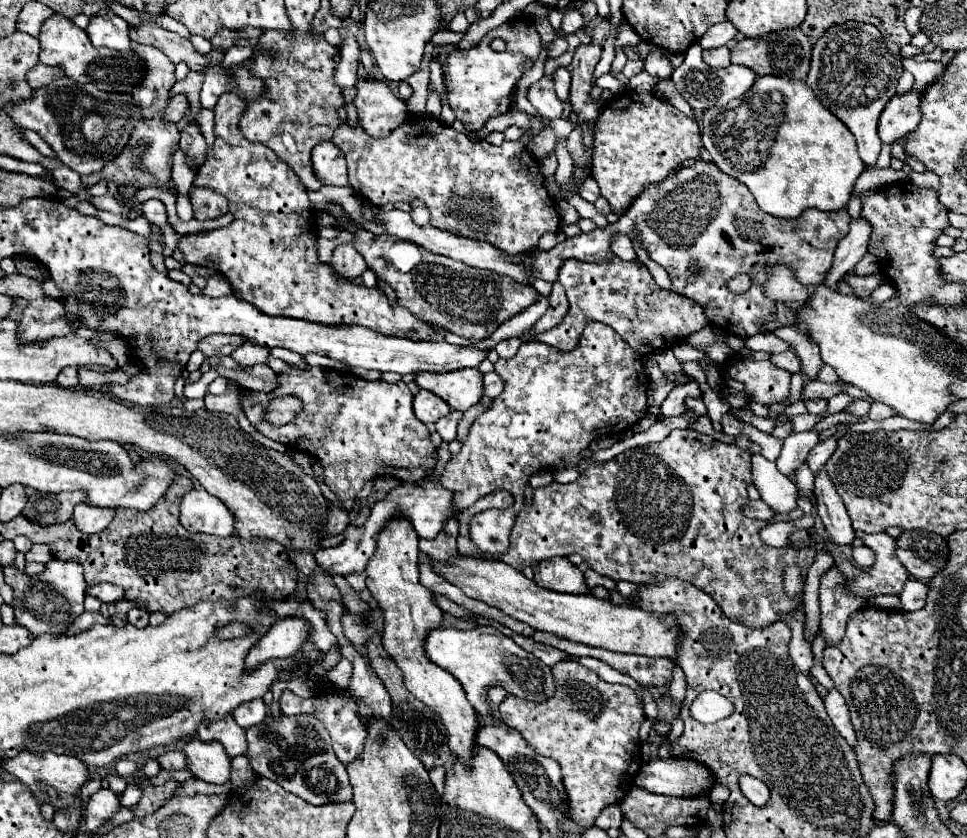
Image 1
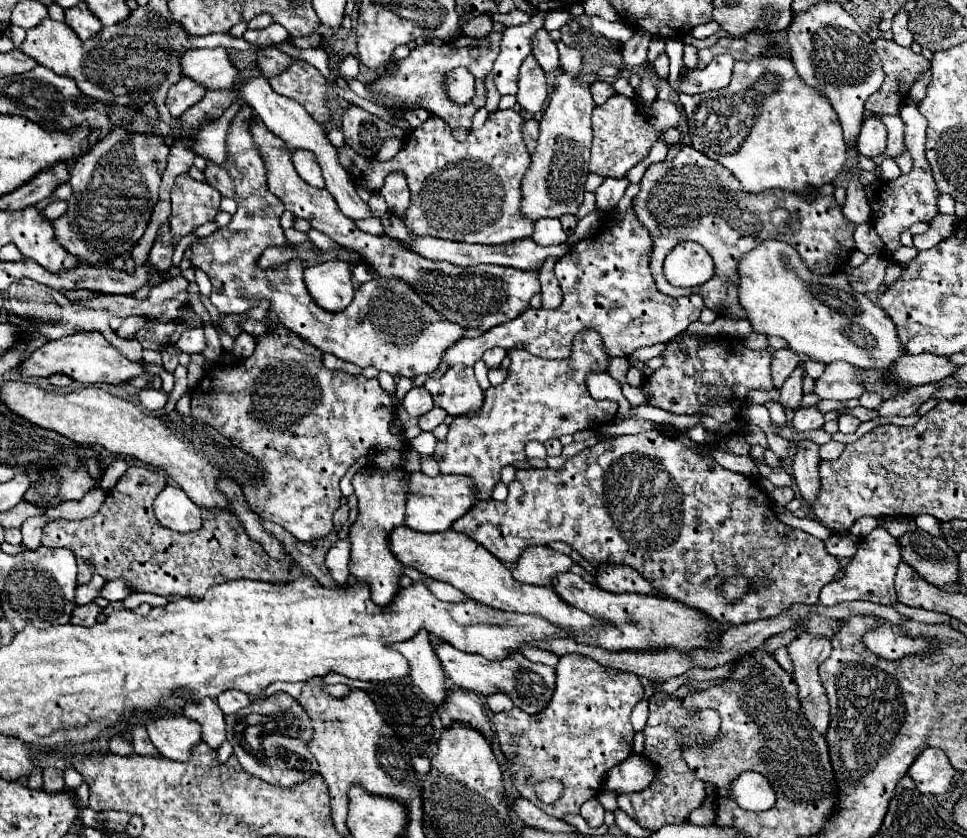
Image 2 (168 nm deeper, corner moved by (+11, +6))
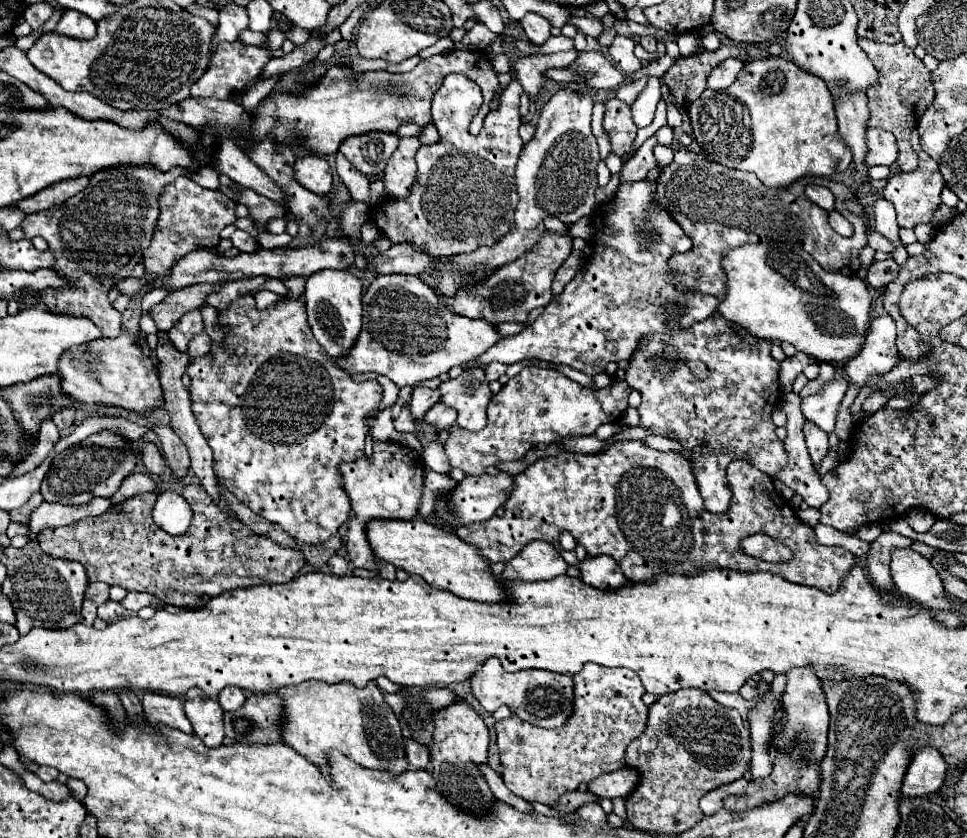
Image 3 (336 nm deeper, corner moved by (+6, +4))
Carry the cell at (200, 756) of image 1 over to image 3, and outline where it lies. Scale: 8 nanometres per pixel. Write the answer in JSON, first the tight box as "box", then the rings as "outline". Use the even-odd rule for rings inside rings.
{"box":[140,693,194,733],"outline":[[[142,693],[140,695],[142,707],[144,707],[144,715],[146,721],[152,727],[174,727],[180,729],[184,733],[194,733],[190,721],[184,715],[182,709],[182,701],[178,697],[168,697],[168,695],[160,695],[160,693]]]}

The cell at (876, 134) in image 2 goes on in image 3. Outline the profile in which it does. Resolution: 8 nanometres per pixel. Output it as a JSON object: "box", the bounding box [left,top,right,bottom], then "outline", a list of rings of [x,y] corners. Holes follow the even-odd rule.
{"box":[866,129,896,165],"outline":[[[868,129],[866,133],[868,137],[868,155],[866,155],[866,163],[872,165],[892,165],[896,161],[896,139],[890,131],[882,131],[882,129]]]}

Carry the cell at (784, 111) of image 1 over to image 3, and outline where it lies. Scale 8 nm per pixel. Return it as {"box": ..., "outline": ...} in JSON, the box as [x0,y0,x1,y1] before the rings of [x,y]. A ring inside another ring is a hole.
{"box":[688,57,852,189],"outline":[[[766,57],[746,63],[726,91],[706,89],[688,107],[688,115],[694,129],[692,135],[708,159],[726,167],[750,171],[770,189],[786,189],[806,175],[830,177],[848,169],[852,163],[852,153],[838,135],[834,99],[826,83],[784,57]]]}

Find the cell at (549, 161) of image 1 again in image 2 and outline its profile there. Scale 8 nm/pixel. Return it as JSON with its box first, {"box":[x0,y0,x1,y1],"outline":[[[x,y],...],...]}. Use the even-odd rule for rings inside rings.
{"box":[521,119,537,151],"outline":[[[535,119],[525,121],[521,133],[523,133],[523,141],[525,141],[527,149],[533,151],[533,145],[535,145],[535,141],[537,141],[537,121],[535,121]]]}

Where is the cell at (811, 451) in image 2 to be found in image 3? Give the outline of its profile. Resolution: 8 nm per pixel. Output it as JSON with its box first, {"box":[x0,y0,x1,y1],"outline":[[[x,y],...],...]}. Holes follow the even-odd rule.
{"box":[804,421,828,469],"outline":[[[806,421],[804,425],[804,437],[806,437],[806,445],[808,445],[808,451],[810,451],[810,457],[812,457],[812,463],[816,469],[820,469],[820,463],[824,459],[824,455],[828,453],[828,433],[822,431],[820,427],[816,427],[814,423]]]}

